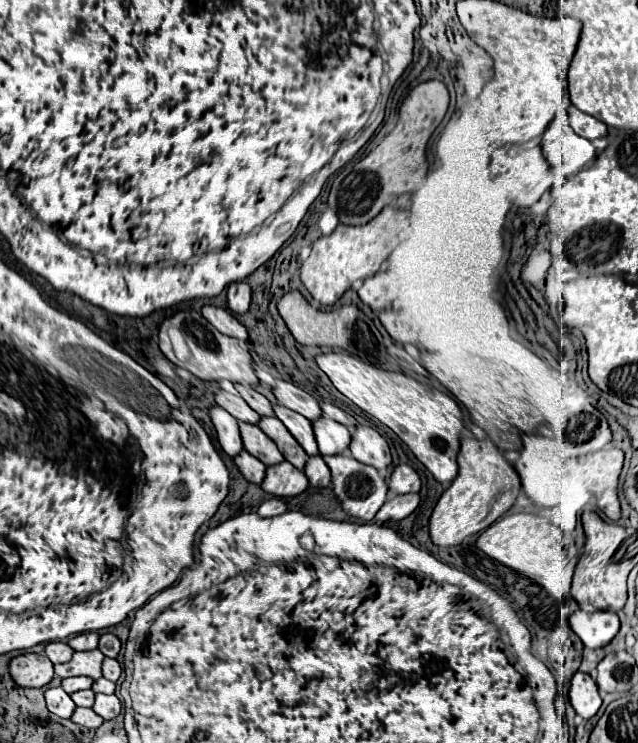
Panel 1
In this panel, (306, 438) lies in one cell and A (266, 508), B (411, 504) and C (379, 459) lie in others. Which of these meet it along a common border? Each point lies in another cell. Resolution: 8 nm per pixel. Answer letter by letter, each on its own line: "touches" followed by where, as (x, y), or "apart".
A: apart
B: apart
C: apart

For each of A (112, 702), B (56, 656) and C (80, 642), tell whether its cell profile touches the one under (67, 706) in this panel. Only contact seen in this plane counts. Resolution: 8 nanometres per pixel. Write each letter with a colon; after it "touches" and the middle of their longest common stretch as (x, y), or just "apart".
A: apart
B: apart
C: apart

